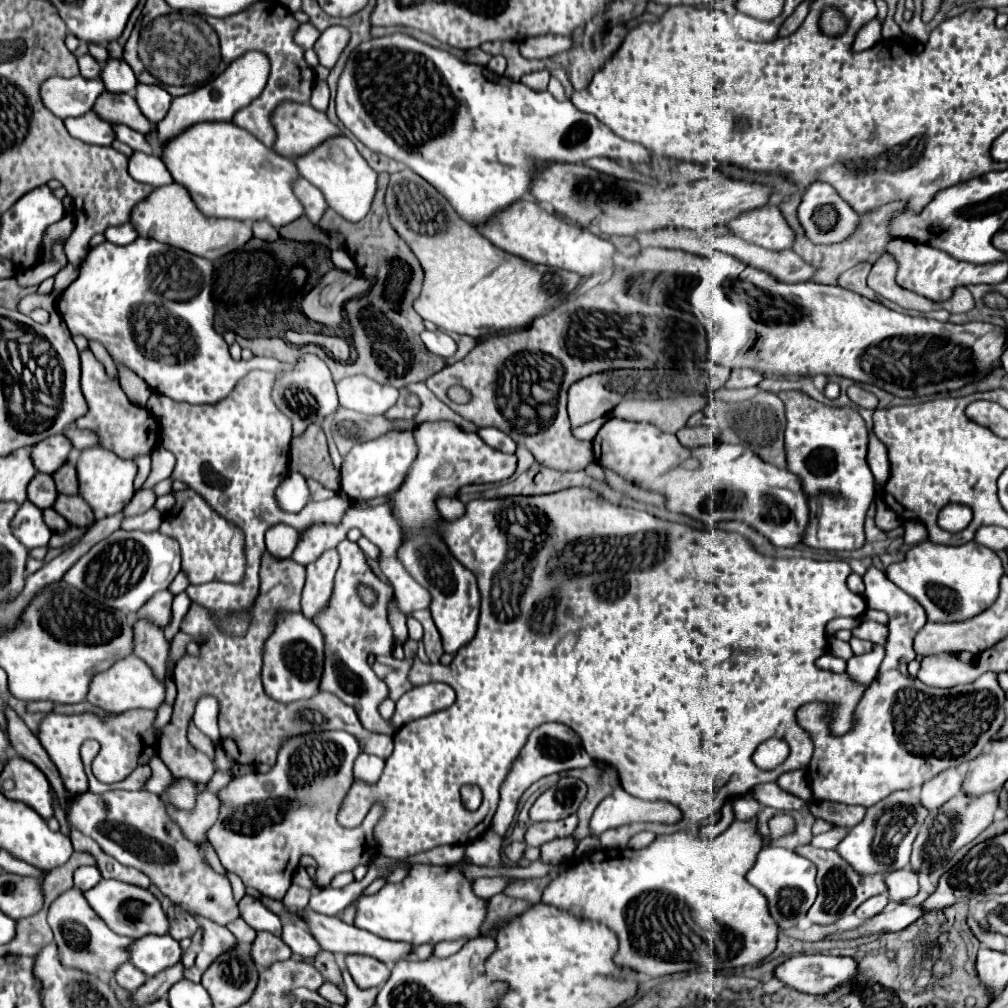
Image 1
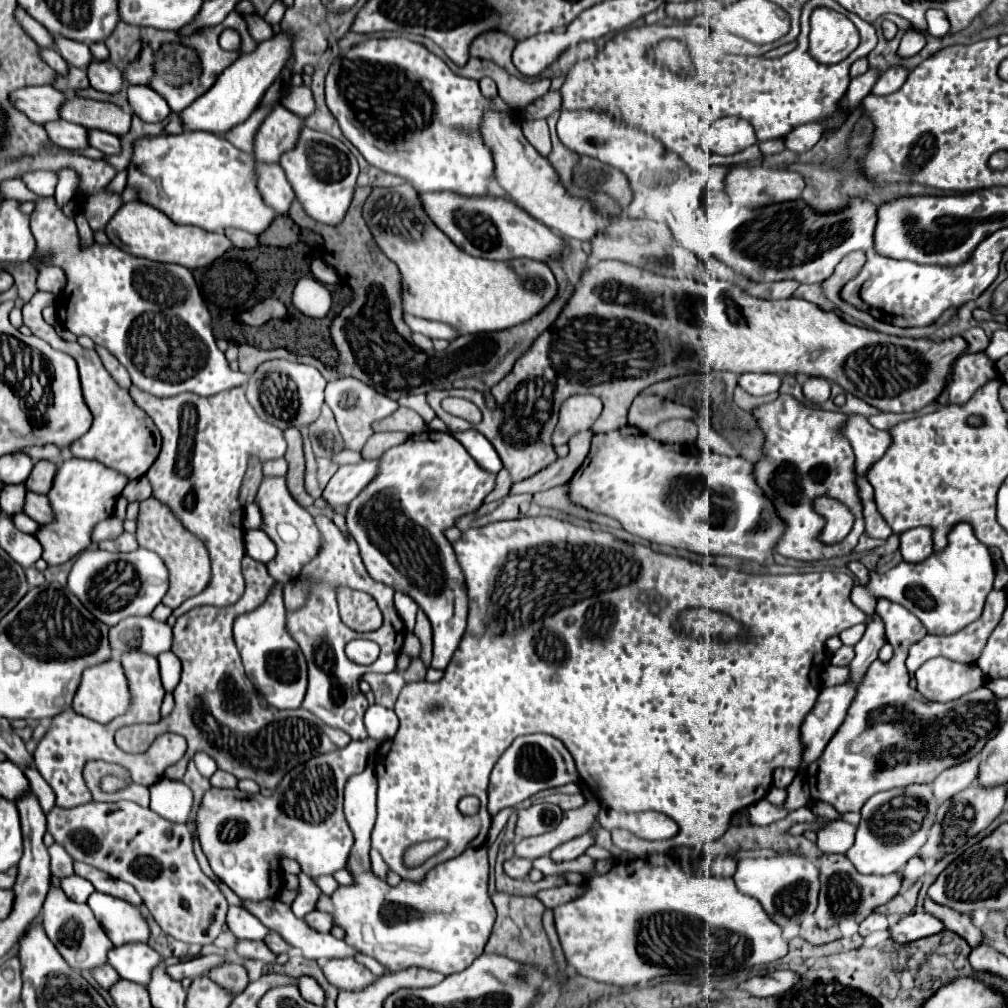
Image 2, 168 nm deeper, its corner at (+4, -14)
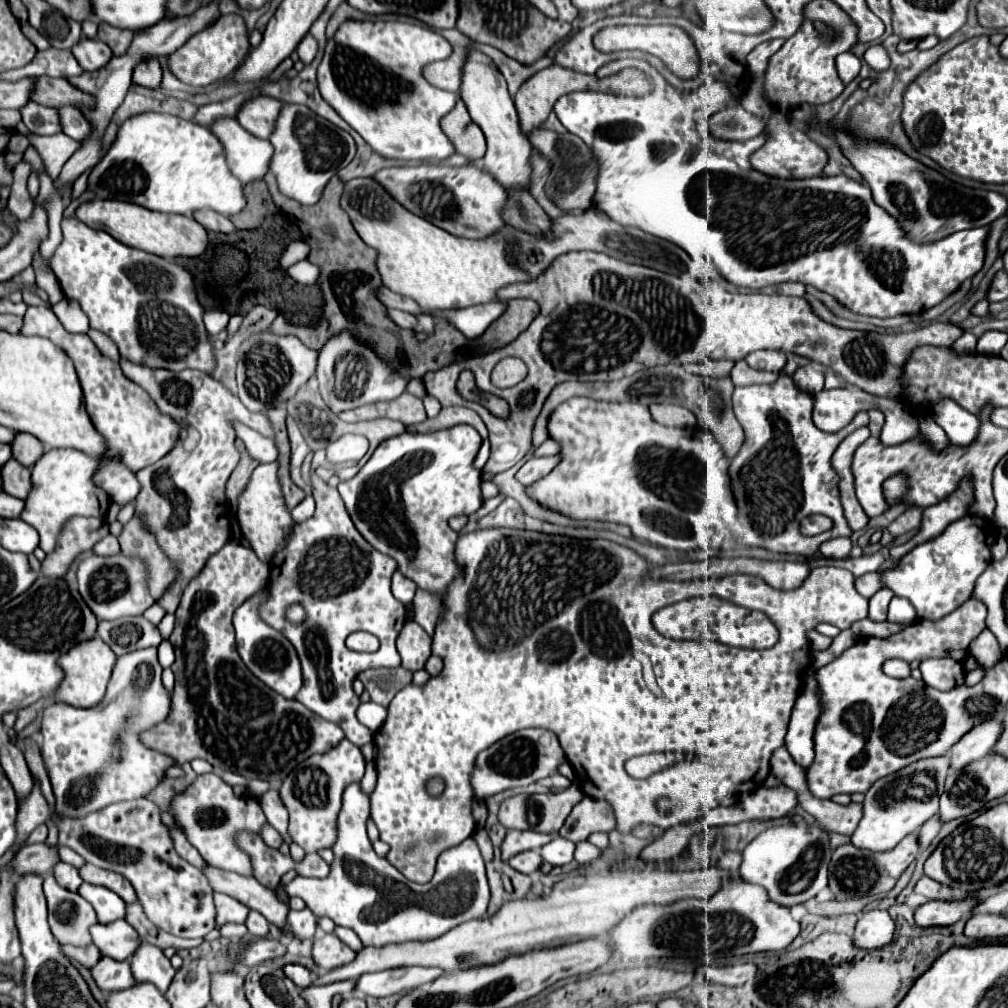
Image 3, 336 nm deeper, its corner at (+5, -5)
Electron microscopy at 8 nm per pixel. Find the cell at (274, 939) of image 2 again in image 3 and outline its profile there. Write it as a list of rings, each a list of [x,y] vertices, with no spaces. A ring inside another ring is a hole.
[[[249,911],[247,921],[245,921],[245,927],[247,927],[249,933],[255,935],[255,937],[265,937],[265,935],[269,933],[269,923],[267,923],[267,919],[265,919],[261,913],[255,913],[255,911]]]

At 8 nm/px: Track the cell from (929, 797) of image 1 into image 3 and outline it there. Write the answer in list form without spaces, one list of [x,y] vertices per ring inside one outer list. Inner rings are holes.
[[[999,719],[983,721],[975,725],[975,729],[967,733],[967,737],[961,737],[961,741],[949,749],[951,765],[955,769],[963,769],[967,763],[985,757],[995,747],[1001,731],[1003,731],[1003,725]]]

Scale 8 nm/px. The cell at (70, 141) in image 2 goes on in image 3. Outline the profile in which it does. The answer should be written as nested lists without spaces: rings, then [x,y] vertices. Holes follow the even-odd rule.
[[[29,101],[27,105],[23,105],[21,119],[27,125],[27,129],[37,135],[55,135],[61,131],[57,111],[51,107],[39,105],[35,101]]]

